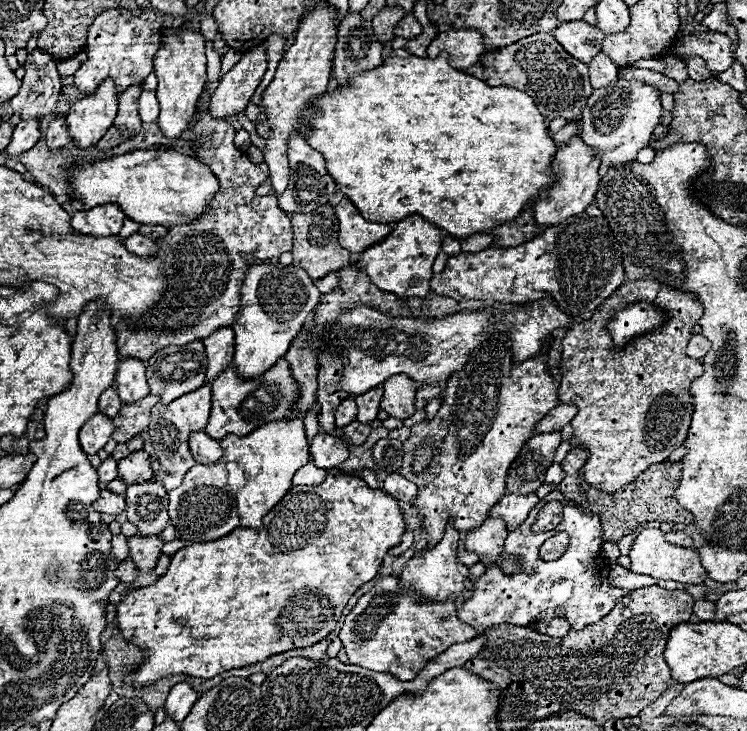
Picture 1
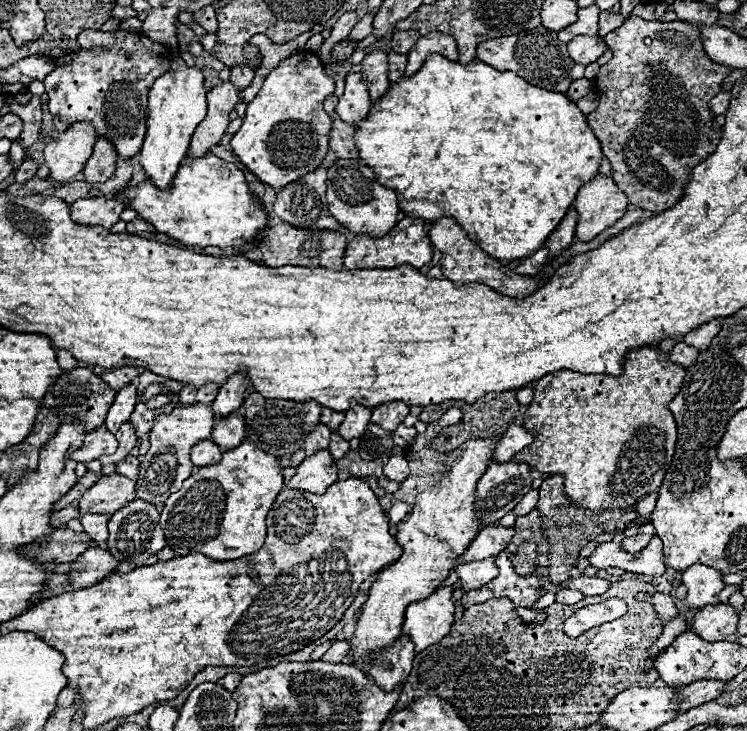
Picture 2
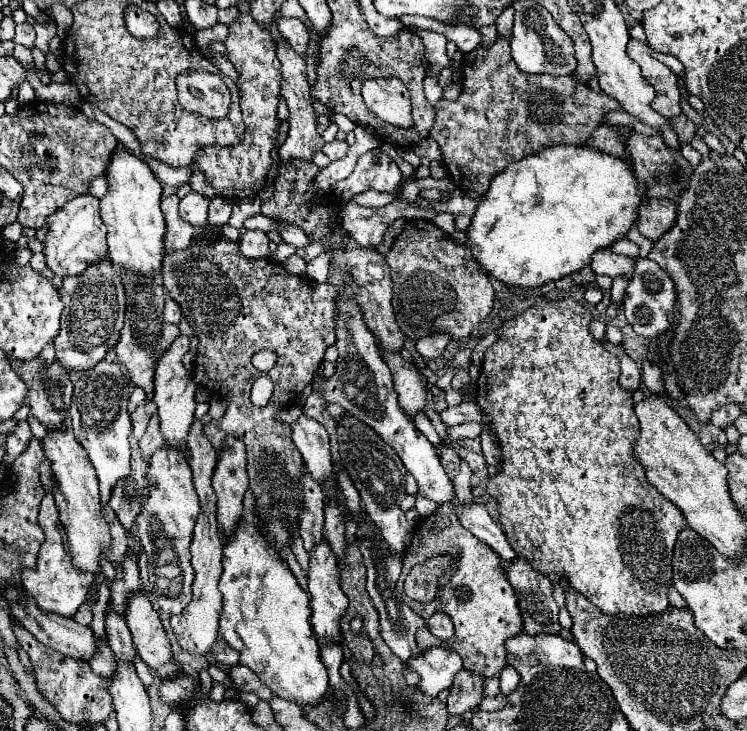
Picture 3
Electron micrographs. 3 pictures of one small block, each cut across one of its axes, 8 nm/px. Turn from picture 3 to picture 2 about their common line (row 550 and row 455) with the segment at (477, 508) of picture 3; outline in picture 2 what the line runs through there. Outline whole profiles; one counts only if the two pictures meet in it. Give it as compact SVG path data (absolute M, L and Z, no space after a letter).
M512 424L496 446L494 462L510 462L514 458L514 454L518 454L526 446L530 446L532 440L534 440L534 434L524 430L524 426L520 426L520 424Z

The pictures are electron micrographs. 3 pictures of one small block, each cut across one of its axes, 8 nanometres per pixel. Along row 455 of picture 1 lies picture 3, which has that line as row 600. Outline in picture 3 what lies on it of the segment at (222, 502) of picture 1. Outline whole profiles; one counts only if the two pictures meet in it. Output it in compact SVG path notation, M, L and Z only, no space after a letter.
M240 522L234 532L234 540L224 544L224 558L222 558L222 578L218 588L224 598L224 612L220 616L220 636L240 652L240 664L248 666L262 684L266 684L278 698L292 700L298 706L314 708L328 690L328 668L322 662L320 644L314 638L310 626L310 604L308 594L300 588L290 568L274 558L266 540L262 540L260 532Z

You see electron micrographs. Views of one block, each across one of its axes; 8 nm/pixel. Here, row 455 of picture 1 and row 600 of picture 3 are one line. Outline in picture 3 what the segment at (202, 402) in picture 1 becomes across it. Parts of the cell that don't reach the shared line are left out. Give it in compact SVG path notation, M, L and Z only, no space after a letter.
M164 446L154 452L146 478L150 482L150 494L136 518L136 526L140 544L148 554L150 594L162 612L180 614L192 600L194 570L190 566L190 542L196 518L200 514L200 500L192 484L188 460L174 448Z

